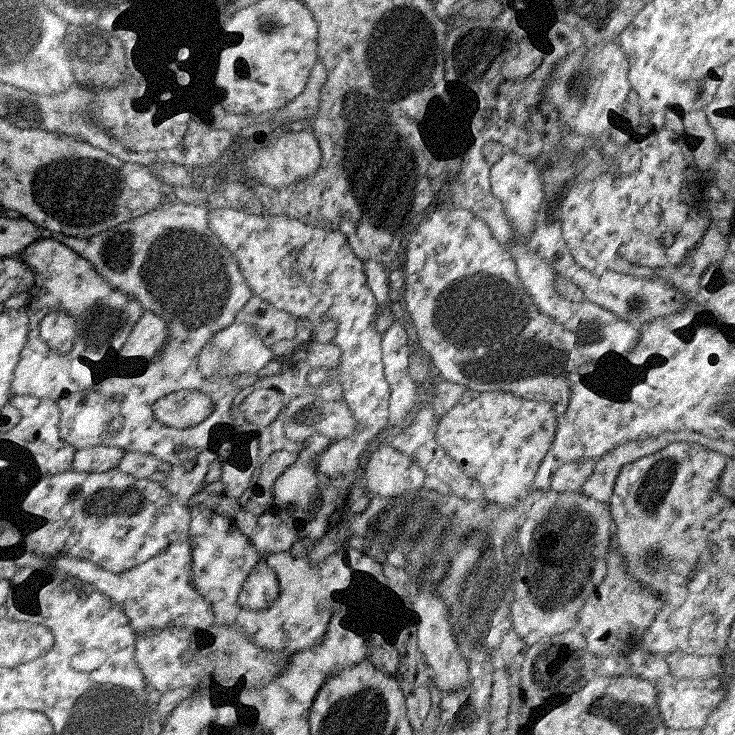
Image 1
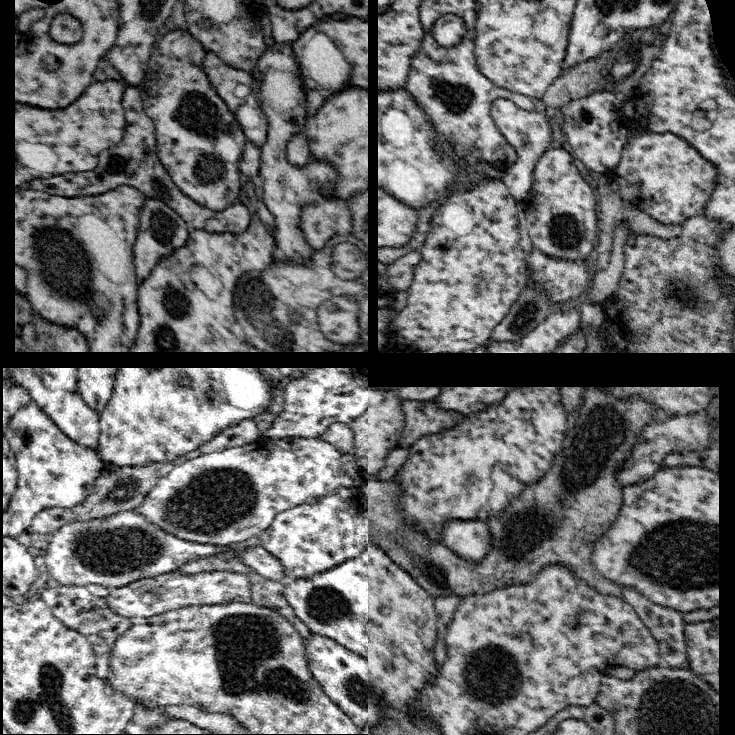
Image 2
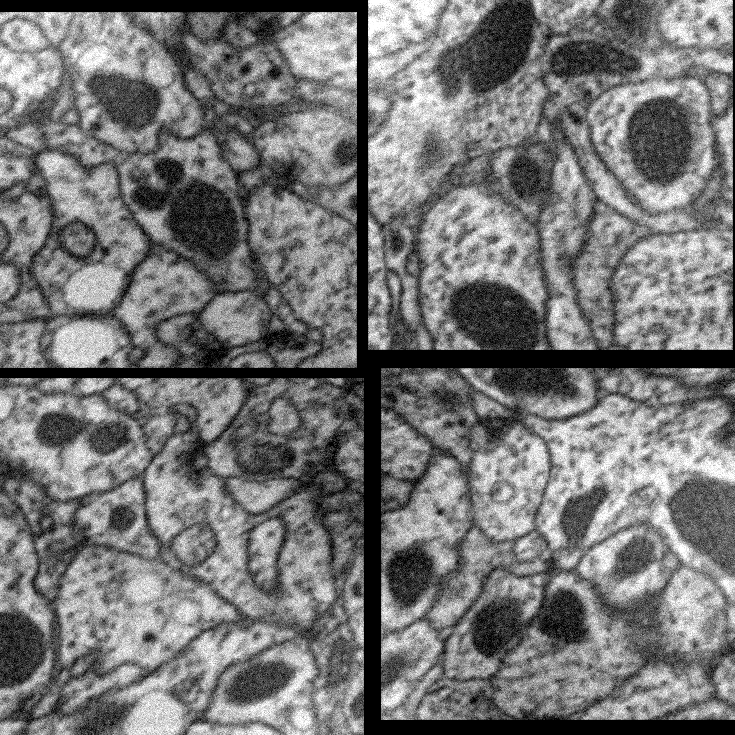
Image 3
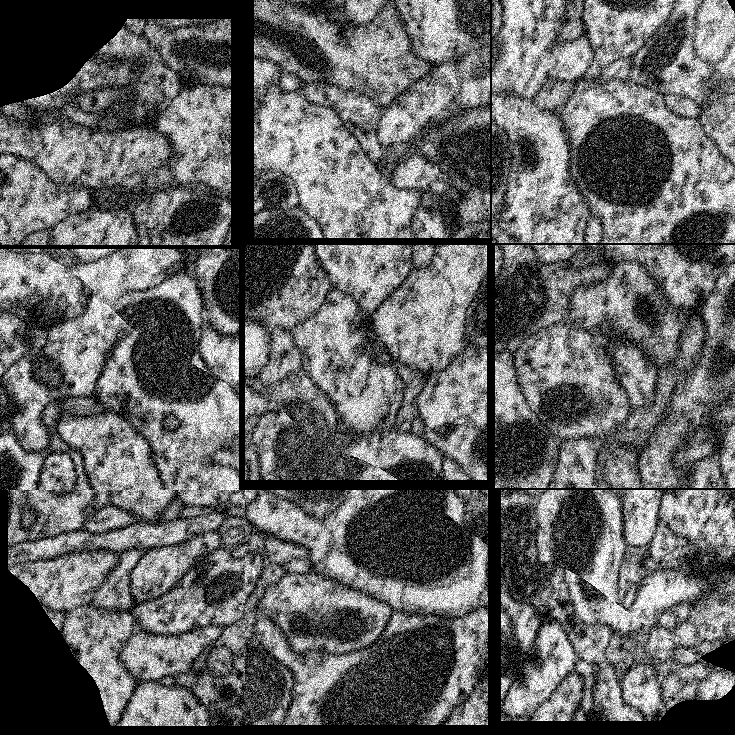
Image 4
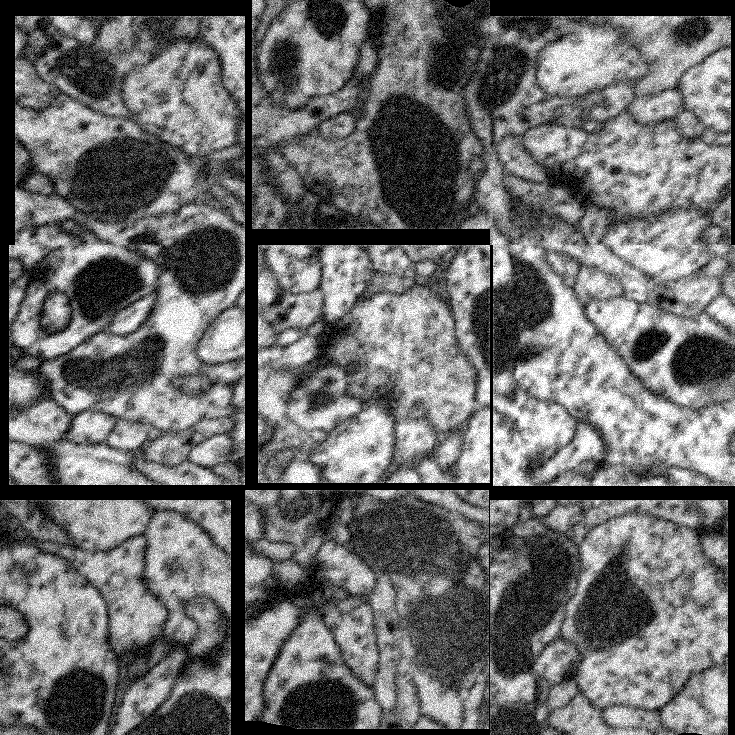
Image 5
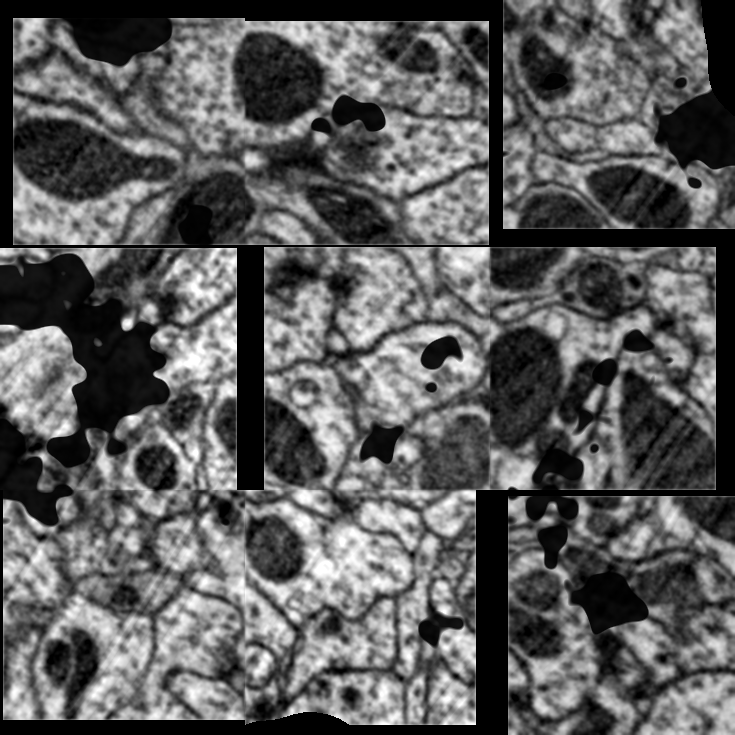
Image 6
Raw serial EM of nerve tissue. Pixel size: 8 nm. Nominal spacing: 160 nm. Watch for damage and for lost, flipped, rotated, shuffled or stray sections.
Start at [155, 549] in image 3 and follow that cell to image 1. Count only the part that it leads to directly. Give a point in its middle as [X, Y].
[158, 594]

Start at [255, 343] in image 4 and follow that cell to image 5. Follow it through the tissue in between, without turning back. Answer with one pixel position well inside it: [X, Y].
[231, 336]

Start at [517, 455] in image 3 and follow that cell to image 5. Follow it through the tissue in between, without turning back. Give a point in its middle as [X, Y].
[497, 466]

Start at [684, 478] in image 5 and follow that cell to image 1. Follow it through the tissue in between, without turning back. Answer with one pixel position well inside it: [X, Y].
[600, 486]

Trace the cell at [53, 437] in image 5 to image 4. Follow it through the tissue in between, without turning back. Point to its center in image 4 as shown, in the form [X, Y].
[64, 583]

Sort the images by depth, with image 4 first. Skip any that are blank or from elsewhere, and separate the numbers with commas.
4, 6, 2, 3, 1, 5

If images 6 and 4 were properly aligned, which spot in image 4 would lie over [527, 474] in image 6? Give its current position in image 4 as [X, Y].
[336, 565]

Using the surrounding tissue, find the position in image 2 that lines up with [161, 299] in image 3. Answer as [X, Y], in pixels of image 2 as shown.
[357, 130]

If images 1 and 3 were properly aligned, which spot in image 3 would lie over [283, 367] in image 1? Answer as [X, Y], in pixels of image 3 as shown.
[279, 346]

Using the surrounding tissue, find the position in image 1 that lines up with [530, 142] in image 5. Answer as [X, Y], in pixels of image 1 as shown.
[497, 138]

